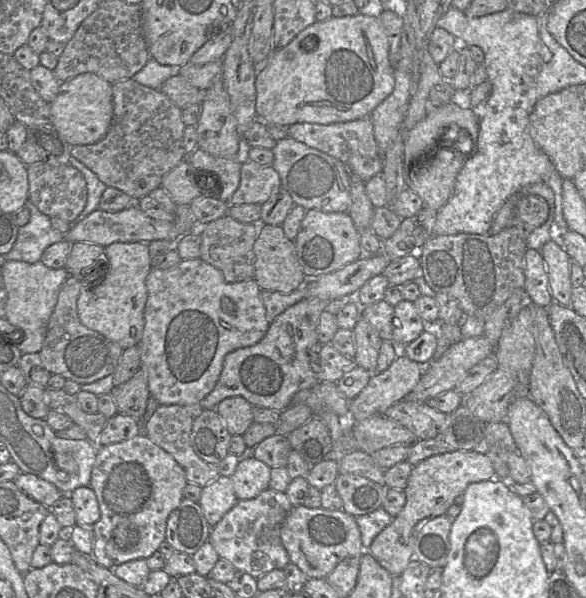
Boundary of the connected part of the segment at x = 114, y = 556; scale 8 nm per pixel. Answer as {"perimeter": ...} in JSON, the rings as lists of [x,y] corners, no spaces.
{"perimeter":[[[144,433],[115,444],[97,447],[90,487],[95,492],[100,518],[92,527],[92,556],[101,566],[113,569],[135,559],[147,559],[165,539],[170,513],[181,503],[187,480],[173,457]]]}

